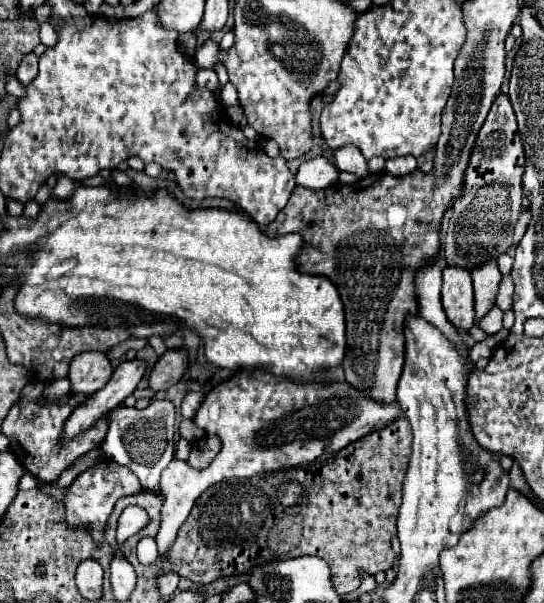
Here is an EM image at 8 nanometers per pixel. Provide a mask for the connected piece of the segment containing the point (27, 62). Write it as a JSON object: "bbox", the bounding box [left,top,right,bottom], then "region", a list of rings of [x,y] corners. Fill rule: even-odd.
{"bbox":[16,54,38,84],"region":[[[26,54],[22,58],[22,64],[18,66],[18,72],[16,72],[16,78],[22,82],[22,84],[30,84],[34,78],[36,78],[36,72],[38,72],[38,66],[36,64],[36,58],[34,54]]]}

